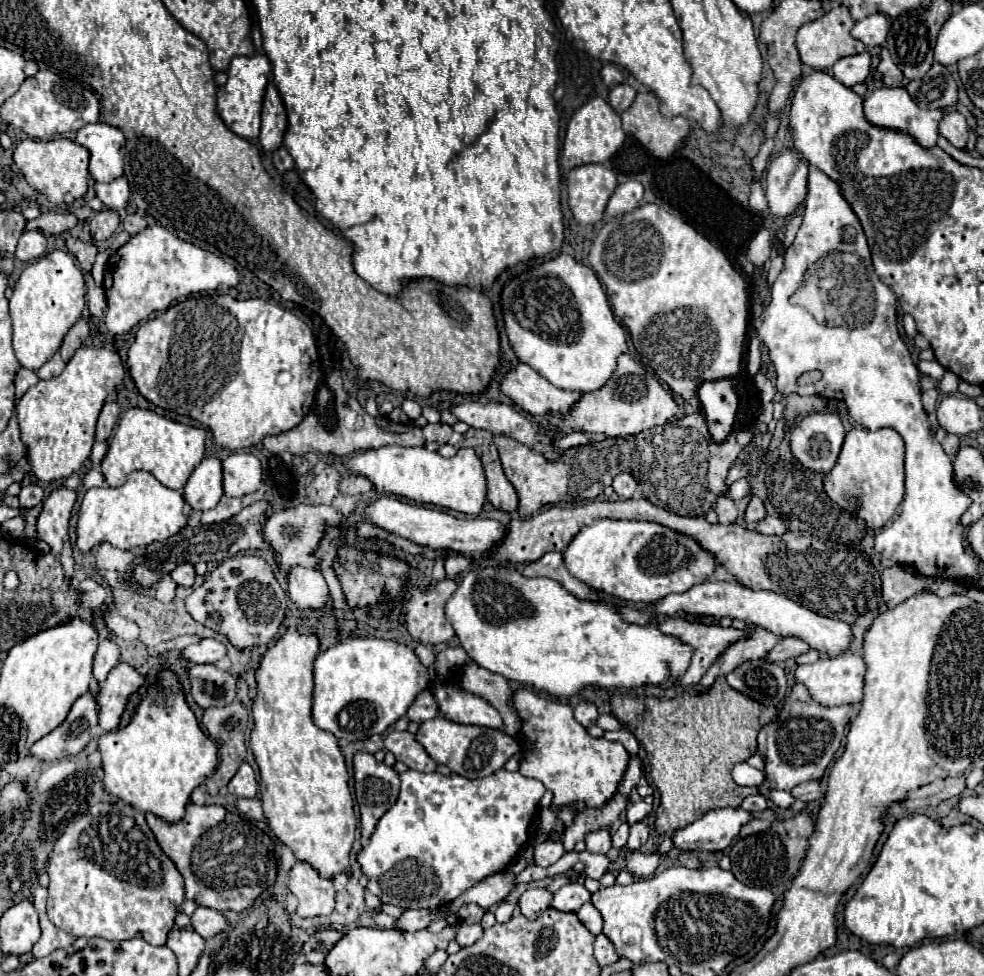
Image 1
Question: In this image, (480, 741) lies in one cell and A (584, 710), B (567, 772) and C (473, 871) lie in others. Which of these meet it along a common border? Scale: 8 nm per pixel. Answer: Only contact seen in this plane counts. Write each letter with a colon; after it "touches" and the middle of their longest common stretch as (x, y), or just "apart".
A: apart
B: touches (518, 743)
C: touches (477, 777)

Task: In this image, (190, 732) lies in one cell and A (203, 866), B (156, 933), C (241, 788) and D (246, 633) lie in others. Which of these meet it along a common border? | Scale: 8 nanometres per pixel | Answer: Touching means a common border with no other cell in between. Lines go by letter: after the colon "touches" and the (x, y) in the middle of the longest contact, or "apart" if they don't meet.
A: touches (166, 820)
B: touches (134, 808)
C: apart
D: apart

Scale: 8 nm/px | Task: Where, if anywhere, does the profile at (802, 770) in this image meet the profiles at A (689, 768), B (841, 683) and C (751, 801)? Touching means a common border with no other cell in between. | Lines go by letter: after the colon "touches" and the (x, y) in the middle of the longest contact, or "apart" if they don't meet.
A: touches (761, 729)
B: touches (819, 702)
C: touches (761, 794)

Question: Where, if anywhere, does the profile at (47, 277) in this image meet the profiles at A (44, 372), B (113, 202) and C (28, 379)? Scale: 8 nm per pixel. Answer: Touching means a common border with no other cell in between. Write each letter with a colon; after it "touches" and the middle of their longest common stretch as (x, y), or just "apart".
A: touches (47, 360)
B: apart
C: touches (29, 369)

